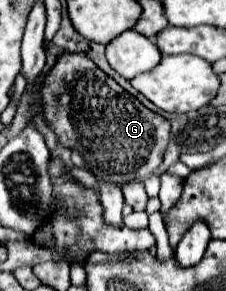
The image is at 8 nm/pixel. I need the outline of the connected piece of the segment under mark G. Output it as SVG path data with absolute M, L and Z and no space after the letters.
M65 52L57 60L41 84L41 106L59 142L67 148L77 148L87 166L99 176L123 174L127 180L143 182L163 162L169 142L169 122L145 108L85 56Z

